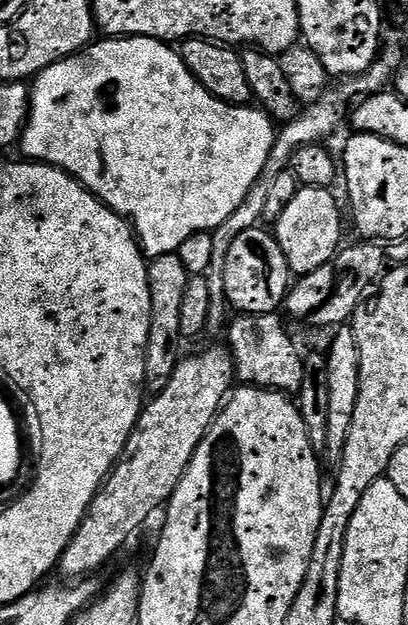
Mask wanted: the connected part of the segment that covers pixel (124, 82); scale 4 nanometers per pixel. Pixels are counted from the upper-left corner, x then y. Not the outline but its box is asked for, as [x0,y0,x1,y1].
[19,36,275,260]

